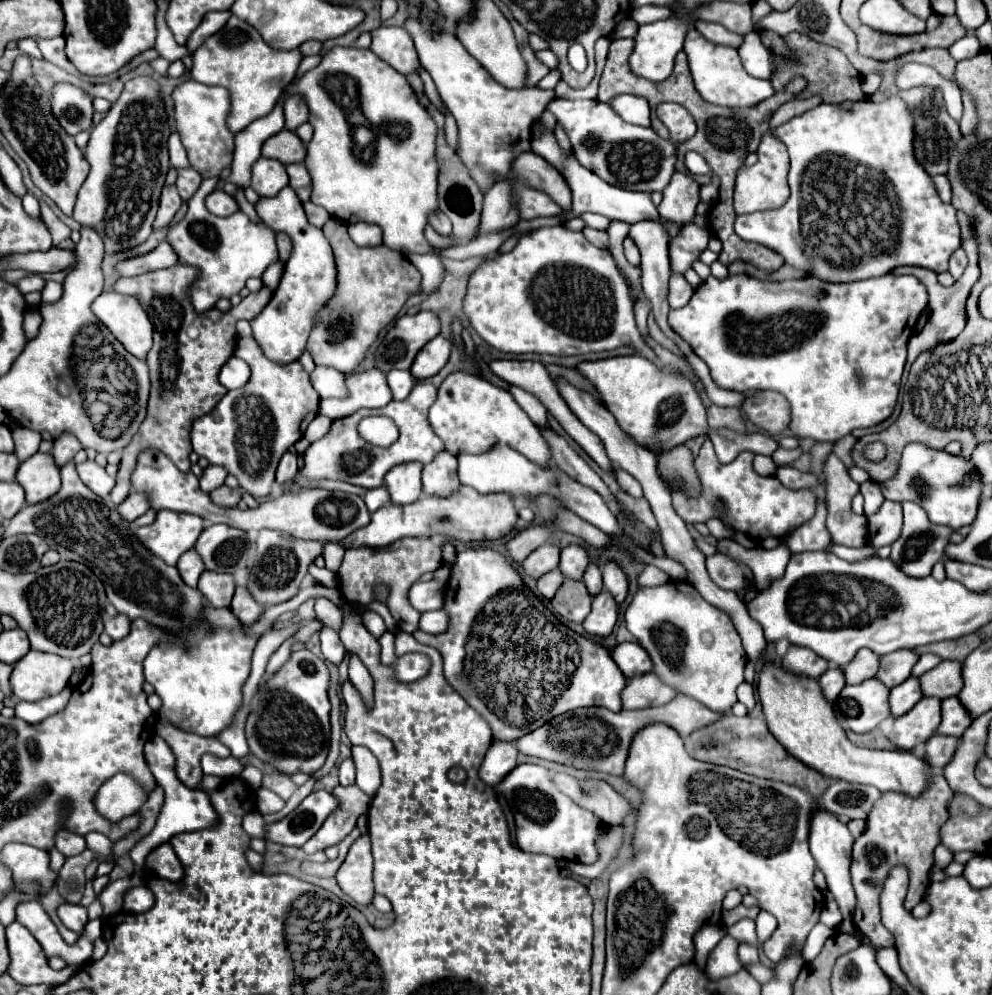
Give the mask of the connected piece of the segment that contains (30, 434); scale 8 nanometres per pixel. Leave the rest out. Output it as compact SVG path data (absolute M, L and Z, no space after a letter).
M15 427L13 429L13 441L15 441L15 455L19 459L19 463L23 463L25 459L29 459L31 455L37 453L39 443L41 443L41 435L37 431L25 429L25 427Z

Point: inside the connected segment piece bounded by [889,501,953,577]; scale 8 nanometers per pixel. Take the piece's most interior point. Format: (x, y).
(921, 544)

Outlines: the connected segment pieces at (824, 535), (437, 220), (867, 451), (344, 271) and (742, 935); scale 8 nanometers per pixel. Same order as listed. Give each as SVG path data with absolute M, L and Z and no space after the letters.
M817 499L817 509L813 519L797 527L787 539L787 547L791 549L791 553L827 551L833 545L833 541L829 537L829 531L825 529L825 519L827 519L827 503L825 499Z
M437 209L437 211L433 211L431 215L429 215L429 221L427 221L439 235L445 235L445 237L449 237L451 235L451 221L445 217L445 213L441 213L441 209Z
M875 441L875 443L869 443L865 445L863 449L863 455L871 461L881 461L885 457L885 445L881 445L881 441Z
M335 217L323 225L323 233L335 255L337 291L317 313L307 351L317 365L351 373L361 363L379 331L397 317L399 309L411 295L421 291L421 273L399 251L393 251L387 245L357 247L347 233L347 225Z
M745 919L745 921L739 921L739 923L731 925L731 927L727 929L727 933L729 933L731 937L735 937L739 943L759 945L757 935L755 935L755 921L751 921L751 919Z

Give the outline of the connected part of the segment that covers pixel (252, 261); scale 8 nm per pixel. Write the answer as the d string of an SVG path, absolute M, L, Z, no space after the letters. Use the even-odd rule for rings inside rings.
M219 177L203 179L197 193L189 199L189 209L185 217L167 229L167 241L173 245L173 251L179 257L181 265L197 267L199 275L189 285L187 293L191 305L197 313L205 313L215 307L219 299L231 299L237 295L249 277L261 277L263 271L277 261L275 233L261 225L253 225L243 211L237 211L229 217L217 217L205 209L205 195L215 191Z

